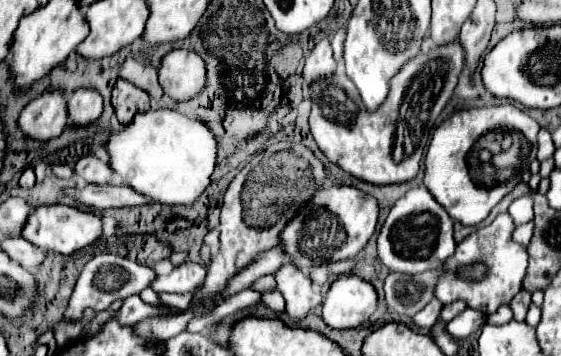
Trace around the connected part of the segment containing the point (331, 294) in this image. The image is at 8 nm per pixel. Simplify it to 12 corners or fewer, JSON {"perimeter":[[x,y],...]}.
{"perimeter":[[341,276],[327,292],[321,318],[357,328],[377,308],[377,290]]}

